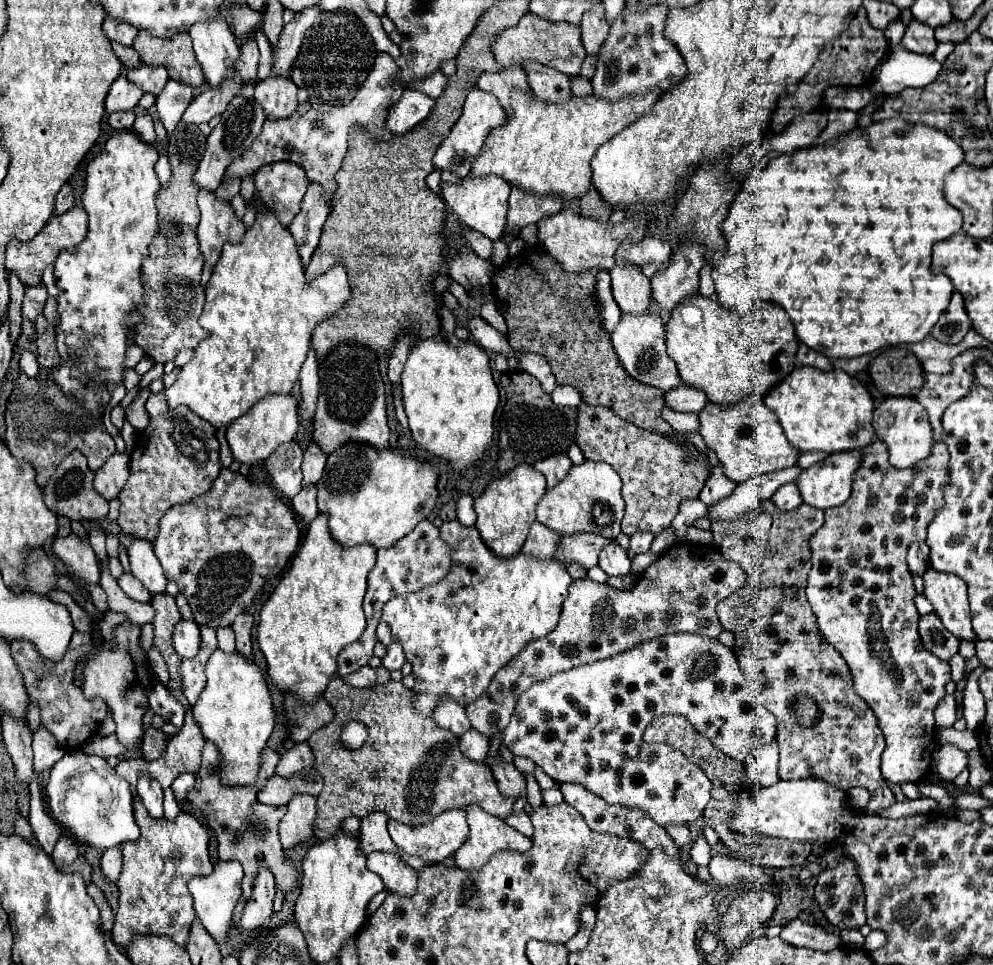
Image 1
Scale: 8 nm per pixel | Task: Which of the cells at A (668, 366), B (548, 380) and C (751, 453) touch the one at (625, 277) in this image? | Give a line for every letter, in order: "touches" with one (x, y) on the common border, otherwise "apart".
A: touches (634, 313)
B: apart
C: apart

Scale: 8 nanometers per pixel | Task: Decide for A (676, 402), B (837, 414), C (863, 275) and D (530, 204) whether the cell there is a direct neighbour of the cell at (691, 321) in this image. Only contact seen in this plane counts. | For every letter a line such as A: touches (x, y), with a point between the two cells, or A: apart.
A: touches (697, 389)
B: touches (780, 381)
C: touches (791, 320)
D: apart

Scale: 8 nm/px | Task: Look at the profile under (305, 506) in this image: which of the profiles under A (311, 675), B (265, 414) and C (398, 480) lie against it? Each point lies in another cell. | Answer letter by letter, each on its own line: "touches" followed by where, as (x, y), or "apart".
A: touches (312, 519)
B: apart
C: touches (316, 498)

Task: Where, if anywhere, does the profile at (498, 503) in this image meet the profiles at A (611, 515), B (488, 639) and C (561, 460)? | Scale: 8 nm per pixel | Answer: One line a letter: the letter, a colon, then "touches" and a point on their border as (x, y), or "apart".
A: touches (537, 504)
B: touches (489, 548)
C: touches (542, 474)

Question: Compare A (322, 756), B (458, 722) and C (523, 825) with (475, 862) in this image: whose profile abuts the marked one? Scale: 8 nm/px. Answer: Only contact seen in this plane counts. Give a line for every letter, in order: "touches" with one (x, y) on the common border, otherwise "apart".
A: touches (485, 810)
B: apart
C: touches (517, 829)

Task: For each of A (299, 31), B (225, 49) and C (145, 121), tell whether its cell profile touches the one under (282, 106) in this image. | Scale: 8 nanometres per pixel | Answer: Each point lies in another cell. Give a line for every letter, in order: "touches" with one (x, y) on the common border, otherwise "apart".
A: touches (281, 76)
B: apart
C: apart

